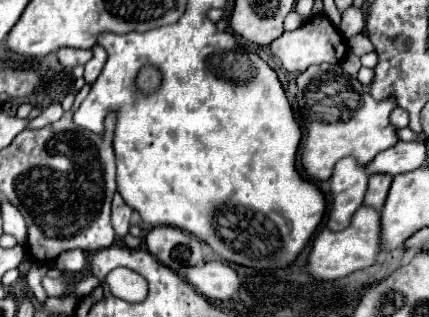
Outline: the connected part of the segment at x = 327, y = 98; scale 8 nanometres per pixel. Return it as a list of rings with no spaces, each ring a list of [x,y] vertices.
[[[340,64],[312,66],[296,78],[298,112],[304,108],[302,120],[302,168],[310,182],[326,182],[332,164],[344,156],[354,156],[360,164],[368,164],[378,152],[392,148],[398,142],[396,128],[388,116],[396,102],[392,98],[376,102],[370,92],[340,70]]]

